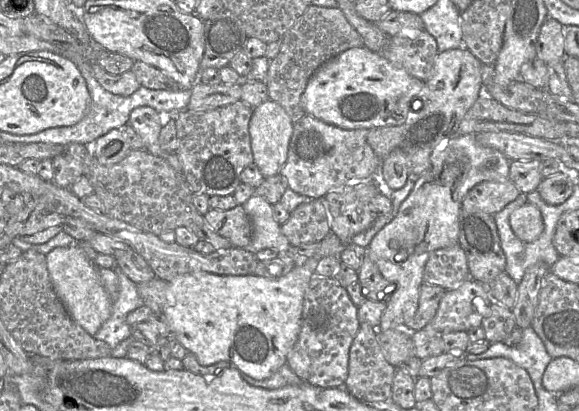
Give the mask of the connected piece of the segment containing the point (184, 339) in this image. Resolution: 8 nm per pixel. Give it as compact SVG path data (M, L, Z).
M330 232L321 242L316 256L278 279L256 275L217 275L208 272L188 273L168 282L164 315L175 337L187 350L195 355L202 366L218 362L230 362L242 374L257 380L271 377L287 363L287 357L296 343L301 330L304 295L309 282L315 276L319 260L327 256L339 257L345 245L337 235Z

